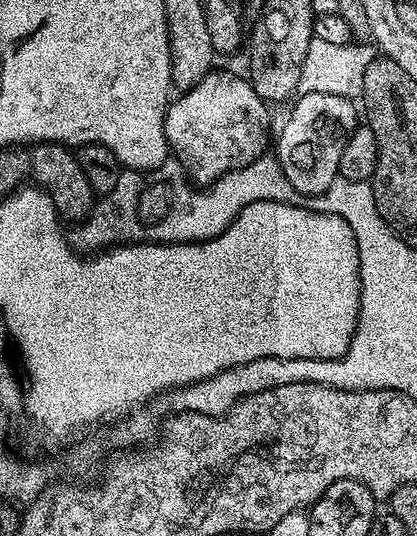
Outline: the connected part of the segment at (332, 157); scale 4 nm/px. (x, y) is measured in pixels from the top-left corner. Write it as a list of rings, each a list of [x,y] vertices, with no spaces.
[[[312,92],[301,95],[293,103],[294,111],[287,116],[278,138],[276,157],[281,163],[282,175],[295,195],[325,195],[334,179],[339,177],[340,152],[344,152],[344,144],[360,125],[359,107],[350,102],[353,101],[349,97],[340,94]]]

